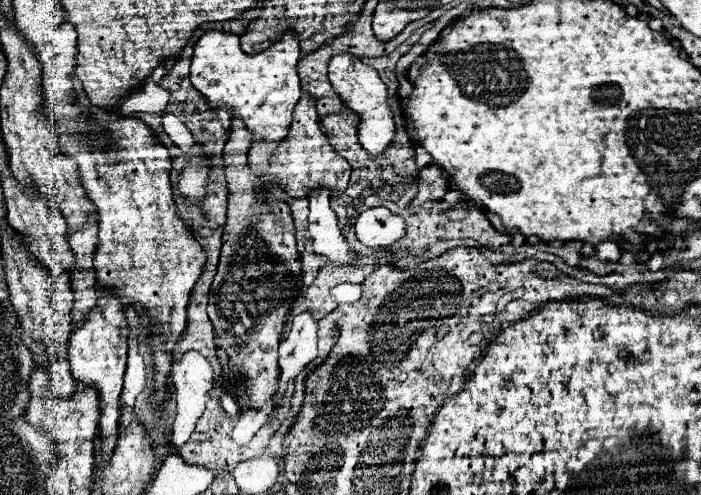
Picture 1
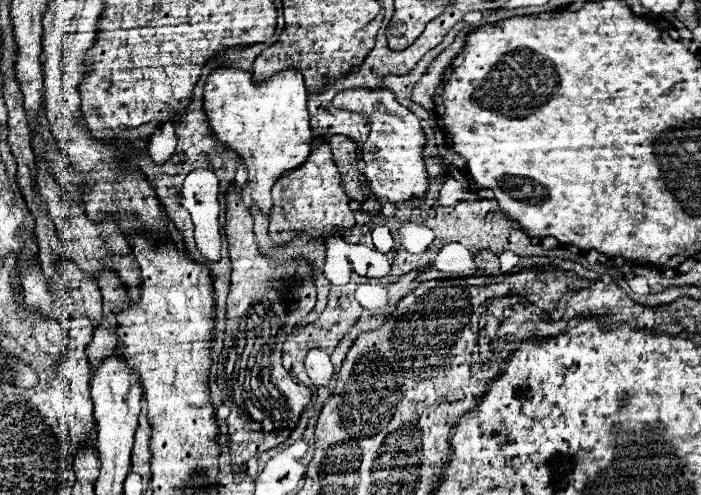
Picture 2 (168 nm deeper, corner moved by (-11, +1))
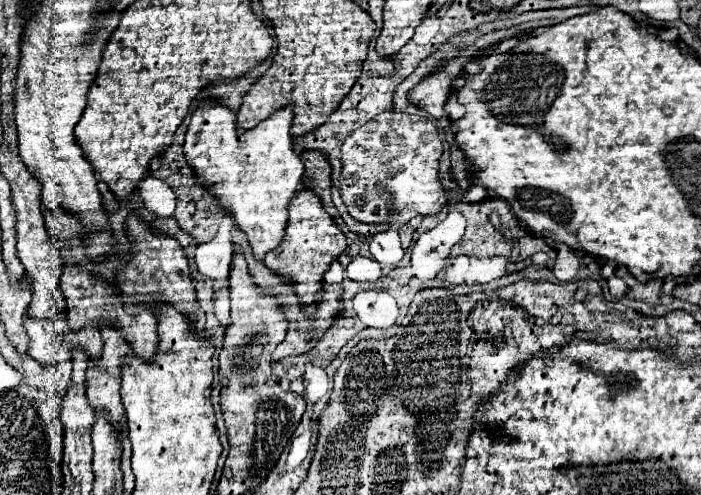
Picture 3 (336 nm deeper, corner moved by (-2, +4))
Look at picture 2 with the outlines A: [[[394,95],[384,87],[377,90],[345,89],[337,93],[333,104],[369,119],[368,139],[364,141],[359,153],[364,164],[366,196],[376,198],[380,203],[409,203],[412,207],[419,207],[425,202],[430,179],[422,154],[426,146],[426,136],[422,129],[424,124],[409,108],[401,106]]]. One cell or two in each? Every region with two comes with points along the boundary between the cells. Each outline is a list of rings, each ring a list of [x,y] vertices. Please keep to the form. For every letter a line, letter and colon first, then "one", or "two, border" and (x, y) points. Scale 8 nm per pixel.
A: one

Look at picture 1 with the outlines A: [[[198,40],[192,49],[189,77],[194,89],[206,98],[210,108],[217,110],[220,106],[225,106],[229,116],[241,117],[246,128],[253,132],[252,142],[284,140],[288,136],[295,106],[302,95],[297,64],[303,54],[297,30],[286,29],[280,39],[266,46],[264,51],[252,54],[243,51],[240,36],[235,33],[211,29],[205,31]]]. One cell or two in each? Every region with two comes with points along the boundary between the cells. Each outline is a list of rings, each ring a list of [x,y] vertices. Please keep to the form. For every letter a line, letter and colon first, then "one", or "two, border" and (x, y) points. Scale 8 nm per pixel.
A: one

